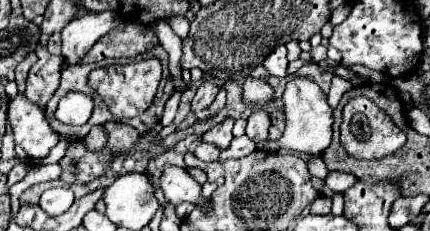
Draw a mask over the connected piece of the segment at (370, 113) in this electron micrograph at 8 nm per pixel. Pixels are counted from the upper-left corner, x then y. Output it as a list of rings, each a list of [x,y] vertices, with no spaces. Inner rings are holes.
[[[360,96],[350,100],[343,108],[342,119],[340,140],[344,150],[354,158],[364,158],[364,160],[384,158],[394,154],[406,144],[406,134],[392,122],[392,118],[386,118],[386,114],[367,97]],[[354,114],[362,114],[368,119],[371,136],[367,142],[366,139],[365,142],[360,142],[350,134],[350,122]]]

